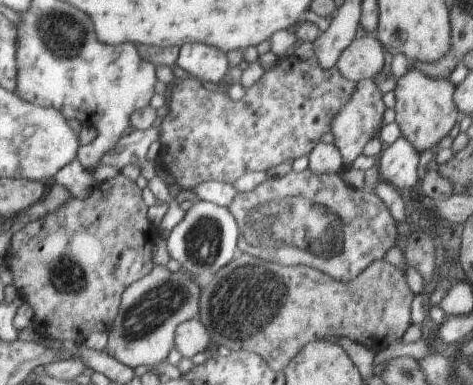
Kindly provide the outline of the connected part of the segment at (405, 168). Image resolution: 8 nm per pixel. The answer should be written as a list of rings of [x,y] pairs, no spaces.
[[[400,137],[392,145],[383,147],[379,168],[381,179],[406,194],[417,185],[420,156],[420,151],[416,151],[406,137]]]

